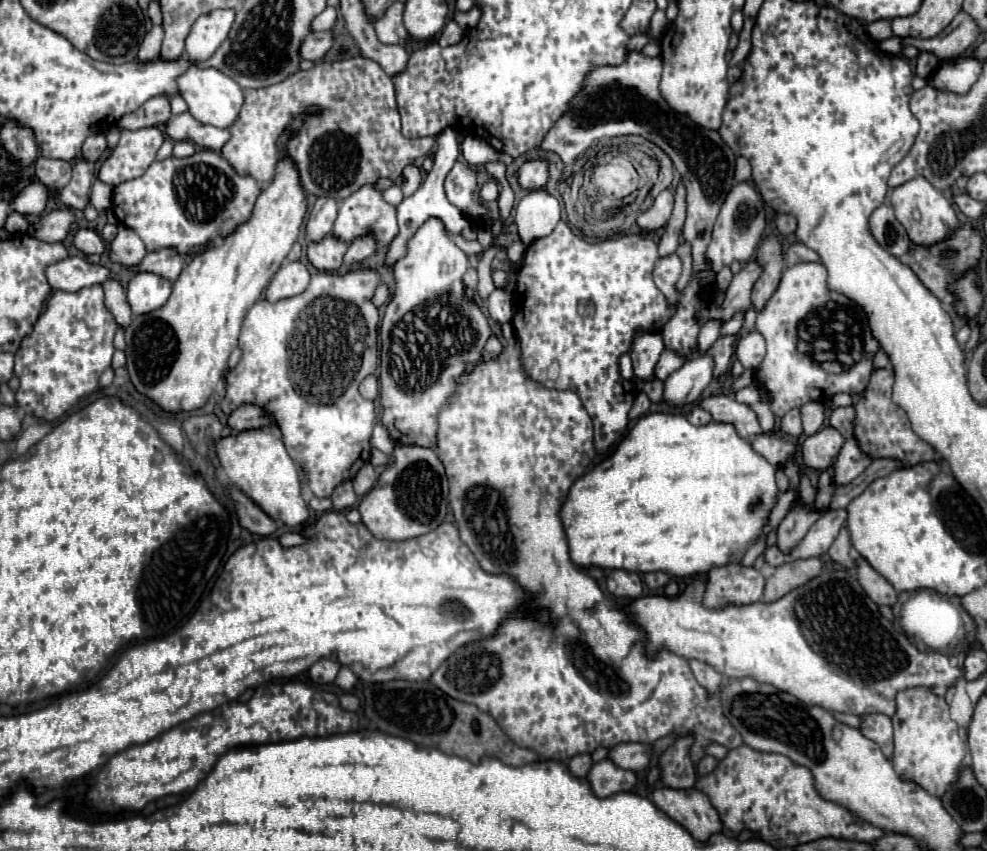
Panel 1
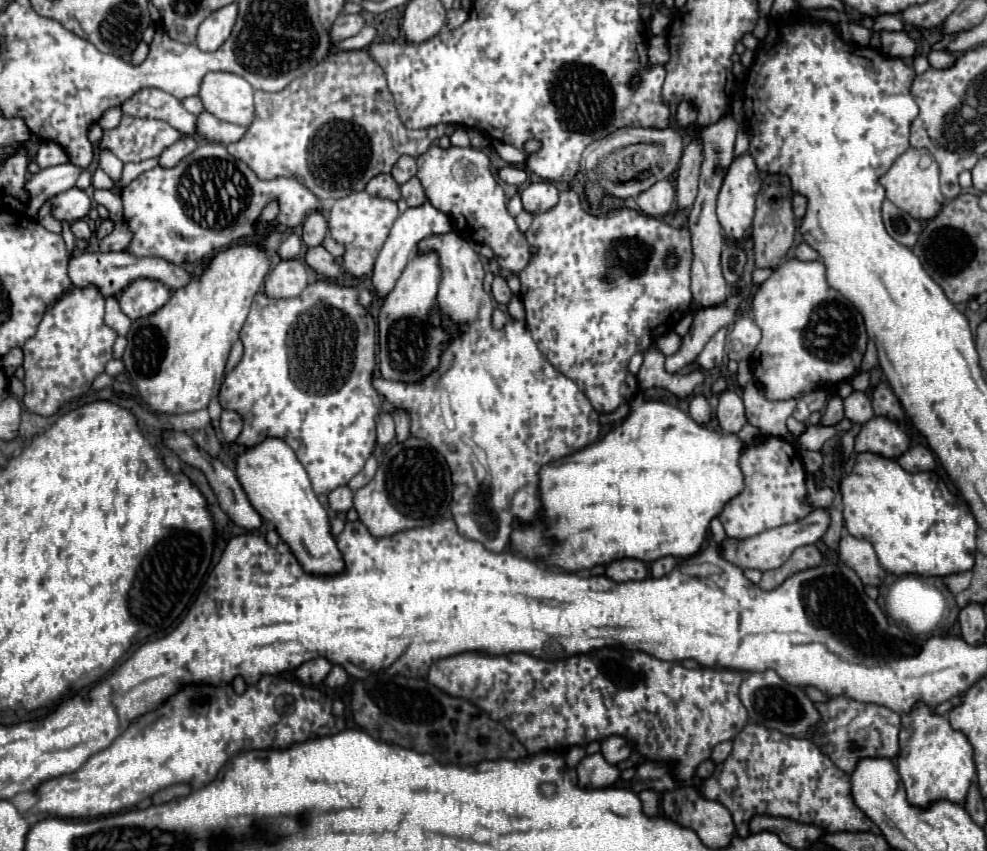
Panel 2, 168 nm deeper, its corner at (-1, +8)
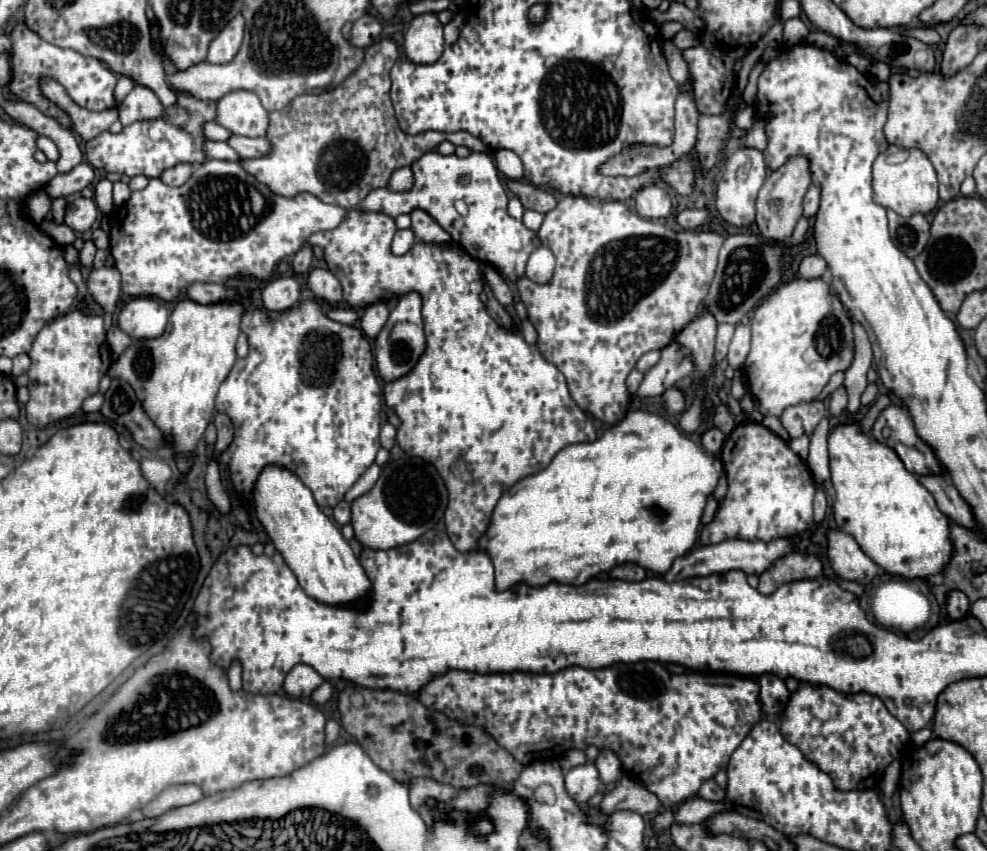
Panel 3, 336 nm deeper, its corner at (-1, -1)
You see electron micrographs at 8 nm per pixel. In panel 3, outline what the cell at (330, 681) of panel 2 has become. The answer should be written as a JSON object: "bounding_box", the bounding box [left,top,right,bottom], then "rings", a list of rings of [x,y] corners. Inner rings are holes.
{"bounding_box":[312,682,334,704],"rings":[[[324,682],[324,684],[320,684],[314,692],[312,692],[312,702],[314,704],[324,704],[326,700],[330,700],[330,696],[332,696],[332,692],[334,692],[334,688],[332,688],[332,684],[330,682]]]}

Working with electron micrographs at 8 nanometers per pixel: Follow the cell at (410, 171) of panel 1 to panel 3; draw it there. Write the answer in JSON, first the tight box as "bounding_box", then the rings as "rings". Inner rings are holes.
{"bounding_box":[410,210,452,246],"rings":[[[414,210],[410,214],[412,218],[412,232],[420,242],[426,244],[440,244],[440,246],[452,246],[452,236],[436,222],[432,220],[426,212],[422,210]]]}

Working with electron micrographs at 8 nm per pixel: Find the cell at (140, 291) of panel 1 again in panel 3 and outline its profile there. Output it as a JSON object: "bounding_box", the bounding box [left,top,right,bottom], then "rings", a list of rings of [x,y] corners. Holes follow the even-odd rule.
{"bounding_box":[118,298,168,340],"rings":[[[132,298],[118,316],[118,328],[130,338],[146,340],[162,336],[168,324],[168,308],[162,300],[156,298]]]}

